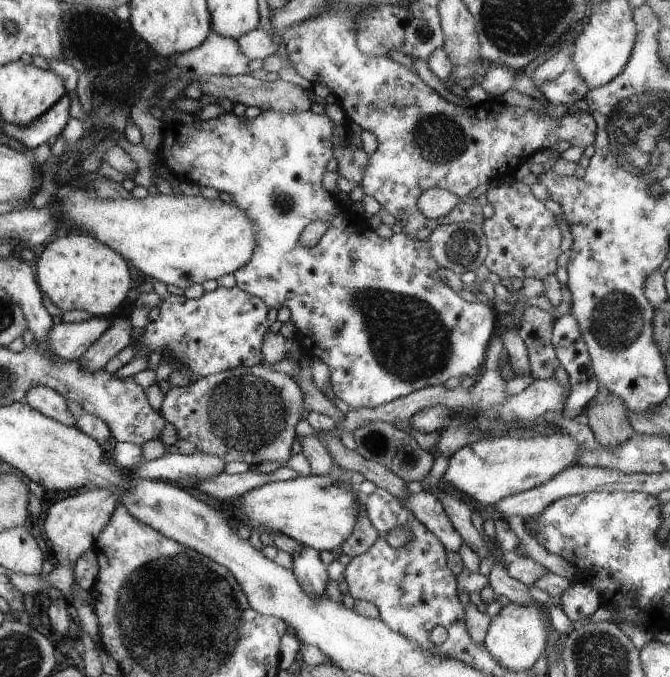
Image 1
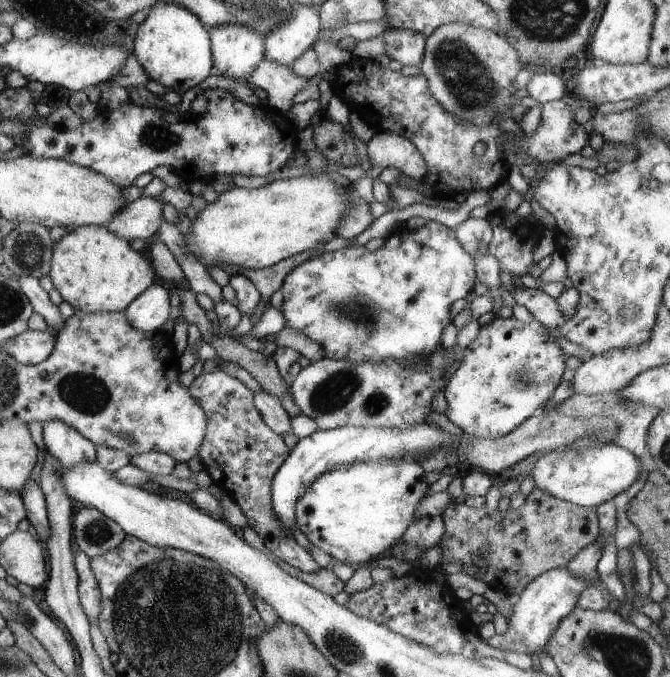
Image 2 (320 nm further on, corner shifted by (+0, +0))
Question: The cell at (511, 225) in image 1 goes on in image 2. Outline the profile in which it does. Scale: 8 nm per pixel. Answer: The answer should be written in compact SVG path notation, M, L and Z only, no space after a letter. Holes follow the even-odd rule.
M501 210L490 214L488 224L493 230L488 253L498 262L500 270L516 277L528 274L529 269L537 264L533 253L544 226L528 221L516 212Z

